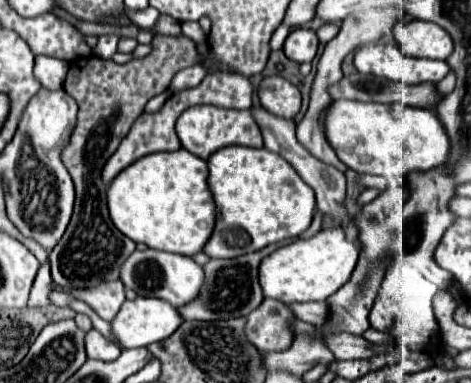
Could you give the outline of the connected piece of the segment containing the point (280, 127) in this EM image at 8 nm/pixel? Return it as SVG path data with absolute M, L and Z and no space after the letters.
M251 107L253 115L255 115L255 121L259 121L259 127L261 127L261 133L263 133L263 139L265 139L265 149L281 155L285 161L289 161L293 165L293 169L307 181L309 187L313 187L315 191L315 197L317 197L317 209L323 211L325 215L333 215L349 233L351 239L357 239L357 227L353 225L353 221L347 217L345 213L345 207L343 207L343 199L345 199L345 175L335 169L333 165L327 165L323 161L319 161L317 157L313 157L299 141L297 141L297 135L295 135L295 123L293 121L285 121L281 117L273 117L269 115L267 109L263 107Z

